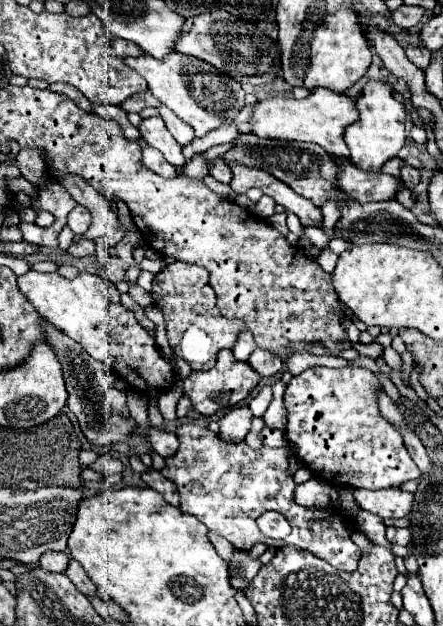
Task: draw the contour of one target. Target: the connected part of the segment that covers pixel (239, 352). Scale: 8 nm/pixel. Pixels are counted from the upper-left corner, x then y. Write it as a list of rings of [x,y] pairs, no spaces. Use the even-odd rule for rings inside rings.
[[[242,331],[232,351],[234,351],[234,357],[236,357],[238,361],[246,361],[246,359],[252,355],[254,349],[256,349],[256,341],[254,341],[252,333],[250,333],[250,331]]]

